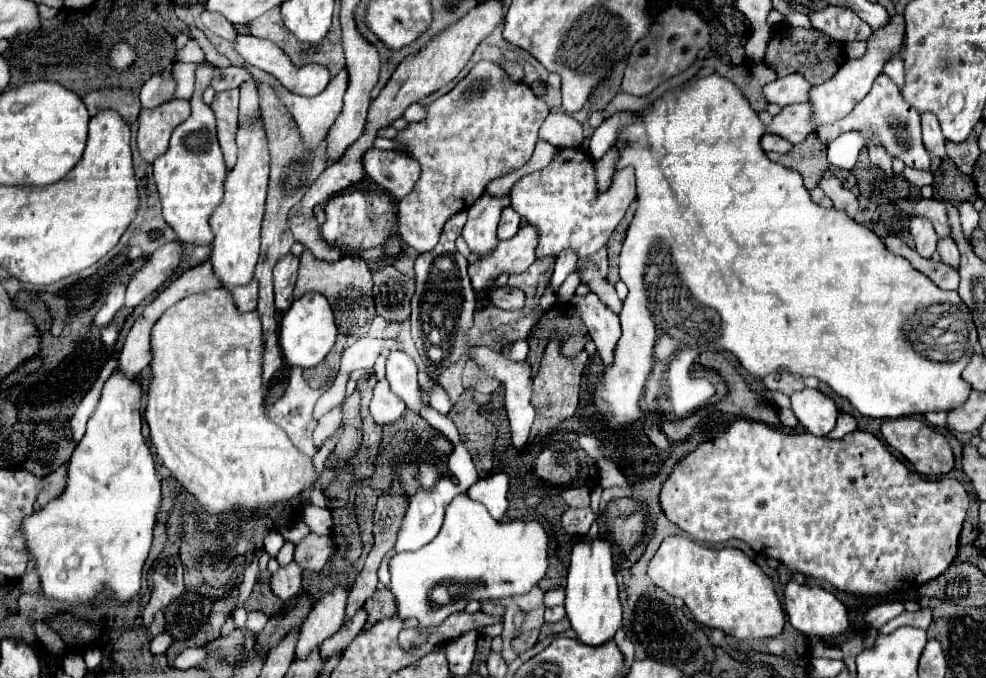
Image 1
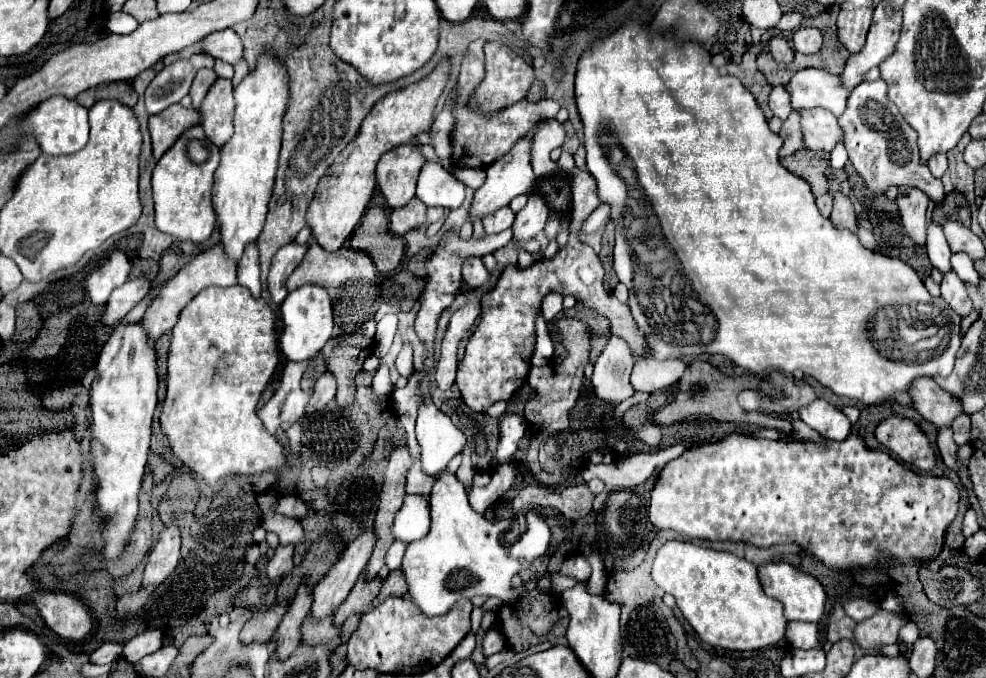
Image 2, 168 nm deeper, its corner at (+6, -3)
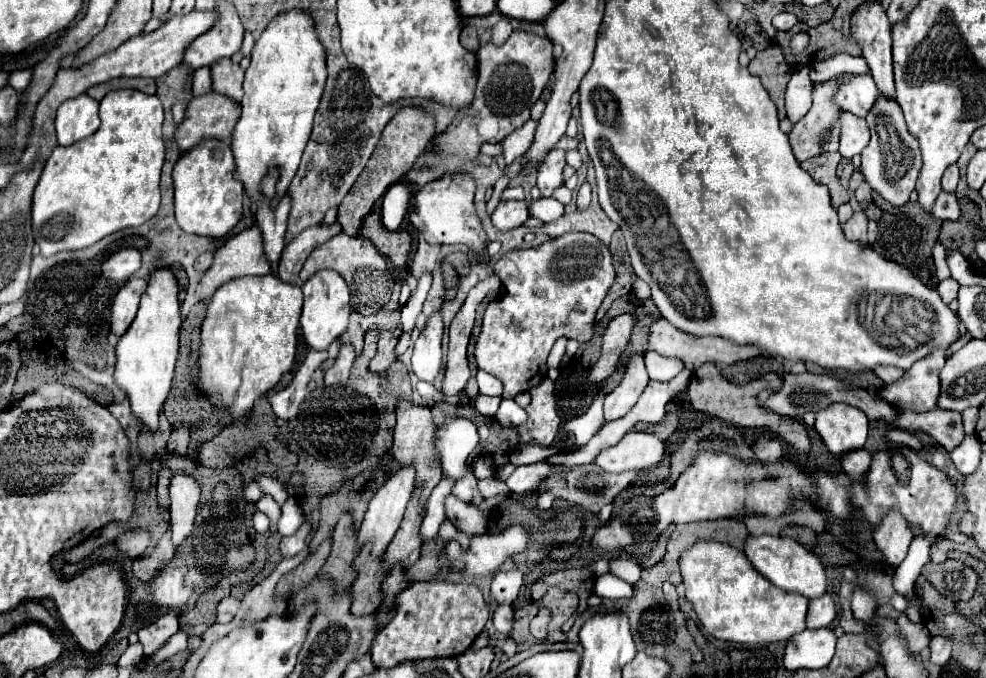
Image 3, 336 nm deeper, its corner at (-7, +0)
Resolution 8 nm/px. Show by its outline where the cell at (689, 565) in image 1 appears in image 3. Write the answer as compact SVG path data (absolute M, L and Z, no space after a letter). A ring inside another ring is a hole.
M699 541L685 549L679 557L679 569L683 577L683 585L687 591L687 601L693 605L703 629L721 641L733 643L775 643L787 641L797 631L805 629L807 605L801 595L785 595L785 591L777 591L773 583L769 583L747 559L747 555L729 543L719 541Z

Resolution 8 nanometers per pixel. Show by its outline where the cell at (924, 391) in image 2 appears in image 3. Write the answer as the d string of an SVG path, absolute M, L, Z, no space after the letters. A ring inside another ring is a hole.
M935 351L933 355L919 359L909 371L905 371L901 381L885 385L881 395L889 403L901 409L911 409L915 413L937 409L937 399L941 393L939 373L943 369L943 357L945 355L941 355L941 351Z

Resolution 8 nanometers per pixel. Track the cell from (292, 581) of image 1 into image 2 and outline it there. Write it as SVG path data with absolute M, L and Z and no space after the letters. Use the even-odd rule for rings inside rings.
M278 546L276 554L268 560L268 566L266 566L268 578L274 580L274 578L282 578L284 574L288 574L294 566L292 556L294 556L294 546Z

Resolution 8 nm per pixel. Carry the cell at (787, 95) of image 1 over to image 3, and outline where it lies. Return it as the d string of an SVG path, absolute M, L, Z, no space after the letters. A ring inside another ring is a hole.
M843 73L843 75L835 75L833 79L837 81L837 91L833 95L833 103L857 117L865 117L869 113L869 109L873 107L873 99L879 93L875 89L873 77Z

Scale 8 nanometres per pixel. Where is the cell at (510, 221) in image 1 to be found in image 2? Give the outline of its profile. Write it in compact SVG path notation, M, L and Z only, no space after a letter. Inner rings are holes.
M510 206L496 210L496 214L488 214L488 218L482 218L486 234L498 234L506 228L512 228L512 222L514 222L514 212L510 210Z

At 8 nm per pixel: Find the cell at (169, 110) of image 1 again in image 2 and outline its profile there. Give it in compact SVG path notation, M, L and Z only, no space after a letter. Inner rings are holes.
M172 104L160 114L150 116L150 134L154 146L154 158L158 160L186 130L200 124L200 112L194 108L184 108L182 104Z

